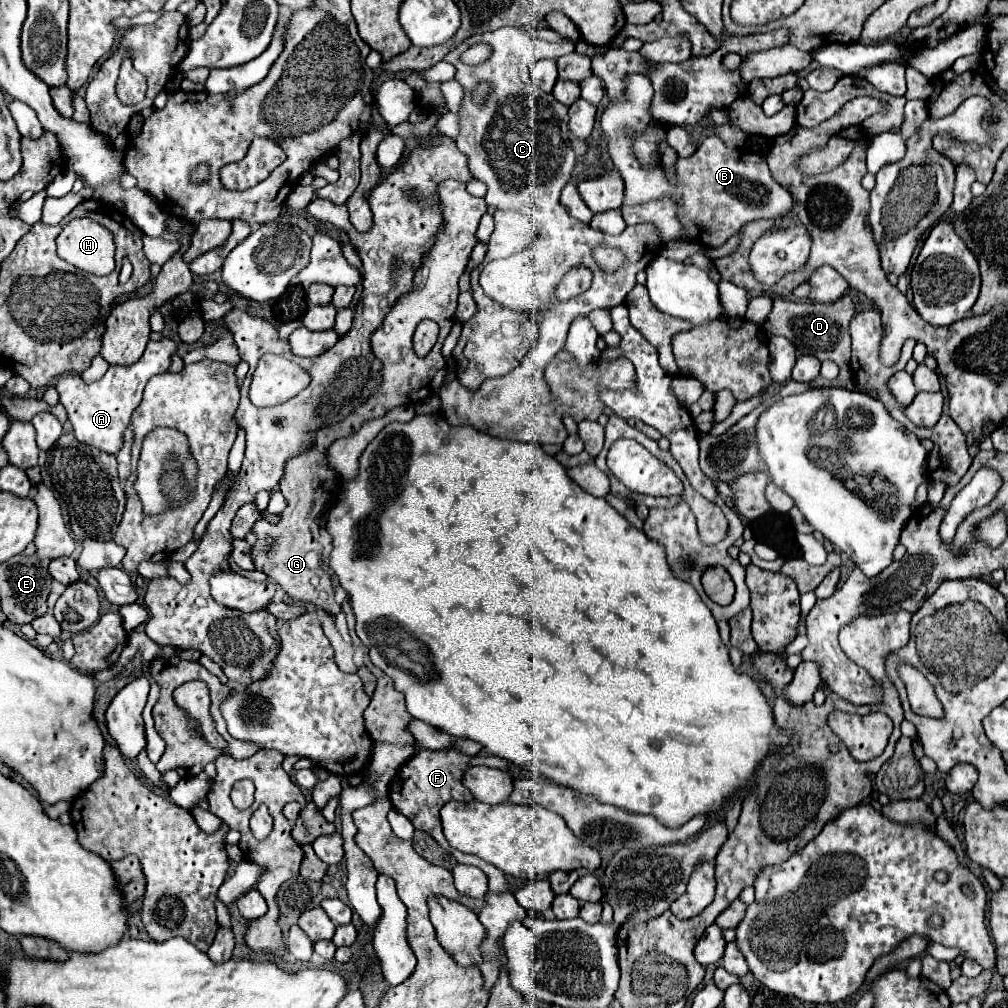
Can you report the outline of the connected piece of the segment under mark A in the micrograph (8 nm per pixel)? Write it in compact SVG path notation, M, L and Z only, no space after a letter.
M161 338L149 342L143 356L129 366L111 366L99 380L87 384L79 374L61 374L57 378L59 400L69 414L73 432L79 442L95 446L107 454L117 454L123 446L123 432L129 426L133 410L141 404L143 388L147 380L155 374L167 372L171 366L171 356L177 352L177 342L171 338Z

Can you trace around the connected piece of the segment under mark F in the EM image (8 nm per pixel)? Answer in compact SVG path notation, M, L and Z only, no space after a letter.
M457 748L419 750L393 776L393 780L389 784L389 800L391 800L391 804L393 804L393 808L397 812L401 812L403 816L407 816L415 828L431 834L441 848L445 848L447 852L451 852L457 858L457 862L481 868L487 874L487 878L489 878L489 890L491 892L505 892L507 890L507 886L505 886L505 874L501 870L495 870L485 860L479 860L479 856L463 854L463 852L451 848L447 844L447 838L443 836L443 826L441 826L441 820L439 820L439 810L447 802L451 802L451 800L473 800L471 792L463 786L461 780L463 780L465 770L471 768L471 766L477 766L477 764L493 766L493 768L503 768L503 770L507 770L507 766L509 766L509 762L505 762L505 760L501 760L497 756L467 756L467 754L459 752Z

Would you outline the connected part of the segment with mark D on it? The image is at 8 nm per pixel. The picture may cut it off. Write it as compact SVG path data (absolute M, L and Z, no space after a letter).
M843 296L833 304L815 304L815 302L791 302L783 298L773 298L773 310L765 322L767 334L777 334L797 348L797 354L811 354L823 360L833 360L839 364L839 382L845 384L851 378L849 358L851 358L851 336L849 322L855 316L855 306L851 296Z

